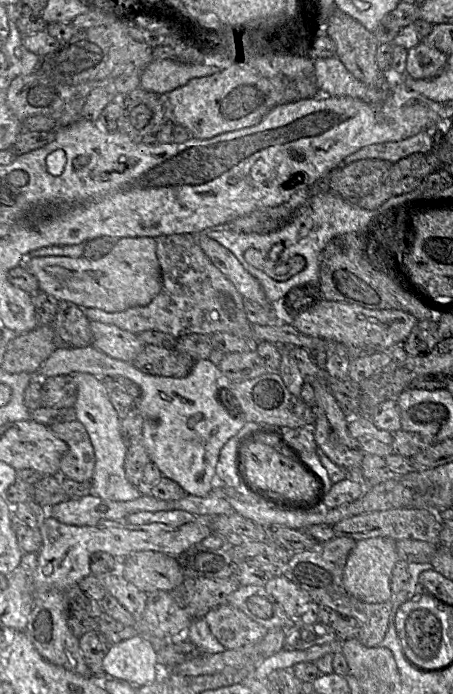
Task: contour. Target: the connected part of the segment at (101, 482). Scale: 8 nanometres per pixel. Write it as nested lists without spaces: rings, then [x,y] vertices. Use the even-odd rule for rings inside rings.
[[[89,373],[73,375],[77,385],[77,399],[74,404],[76,417],[88,432],[95,454],[95,467],[90,480],[91,494],[111,501],[130,501],[144,493],[144,488],[131,484],[125,475],[124,462],[128,450],[121,435],[121,420],[113,407],[109,390],[102,379]]]

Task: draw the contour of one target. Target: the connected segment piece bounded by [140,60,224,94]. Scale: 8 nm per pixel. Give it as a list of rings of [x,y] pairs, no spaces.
[[[153,60],[140,72],[140,88],[158,94],[168,94],[194,78],[210,76],[222,70],[224,69],[216,66],[183,64],[172,60]]]

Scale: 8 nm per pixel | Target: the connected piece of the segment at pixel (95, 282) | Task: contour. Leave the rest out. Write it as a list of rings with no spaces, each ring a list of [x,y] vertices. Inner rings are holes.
[[[151,237],[120,238],[112,250],[98,260],[83,256],[41,256],[27,258],[23,264],[37,278],[39,291],[59,301],[73,302],[81,308],[119,312],[149,304],[162,289],[156,240]]]

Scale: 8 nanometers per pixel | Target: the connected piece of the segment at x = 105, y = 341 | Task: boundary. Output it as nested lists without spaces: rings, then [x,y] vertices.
[[[90,321],[90,327],[93,335],[92,345],[108,356],[125,362],[131,363],[142,351],[145,345],[150,345],[144,344],[143,341],[138,337],[138,334],[121,329],[112,324],[106,324],[99,321]]]

